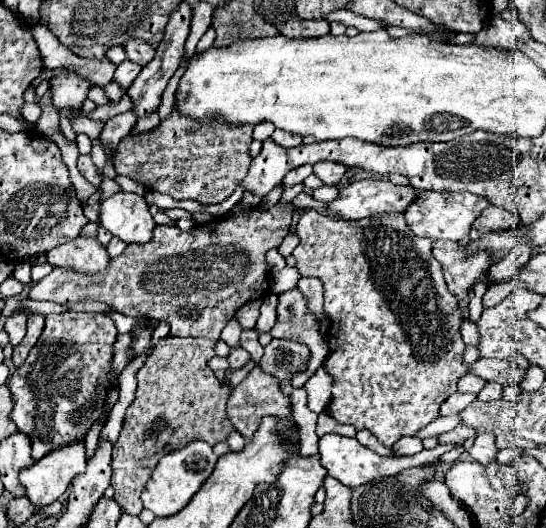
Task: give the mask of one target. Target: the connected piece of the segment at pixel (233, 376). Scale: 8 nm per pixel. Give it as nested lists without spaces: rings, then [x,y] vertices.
[[[250,360],[247,365],[238,370],[228,369],[226,371],[228,382],[226,383],[232,388],[237,386],[247,376],[251,369],[253,369],[253,367],[255,367],[255,363],[253,360]]]

